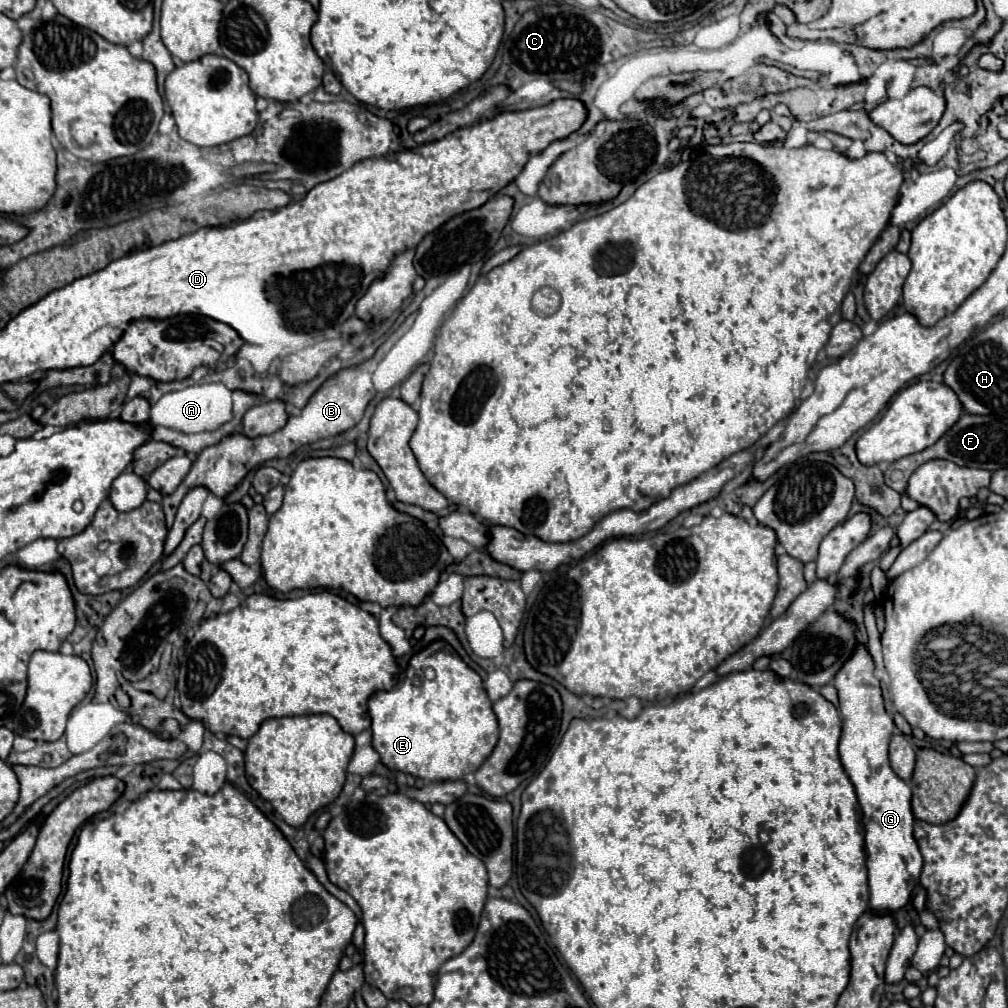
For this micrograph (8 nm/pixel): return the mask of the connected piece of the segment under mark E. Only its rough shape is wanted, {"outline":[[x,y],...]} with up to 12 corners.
{"outline":[[443,641],[369,697],[383,765],[457,781],[495,749],[481,677]]}

